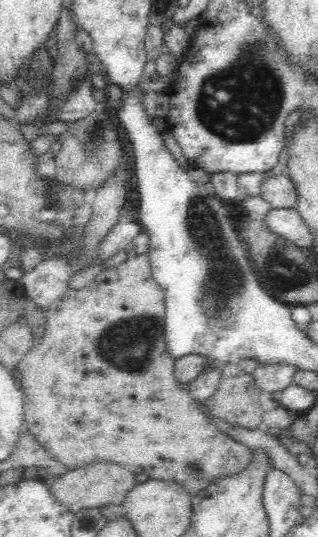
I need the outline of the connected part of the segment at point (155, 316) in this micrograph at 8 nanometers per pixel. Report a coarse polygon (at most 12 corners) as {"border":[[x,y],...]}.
{"border":[[146,254],[70,288],[24,429],[195,496],[253,451],[174,378]]}

